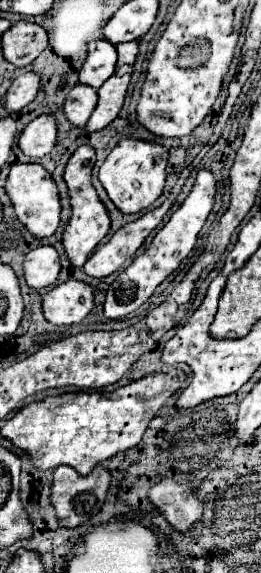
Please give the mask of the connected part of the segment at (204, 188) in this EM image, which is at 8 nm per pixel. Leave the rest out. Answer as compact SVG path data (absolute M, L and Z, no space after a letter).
M208 169L198 171L198 179L196 185L192 187L190 195L186 197L186 201L182 203L182 207L178 207L170 221L156 233L156 237L152 239L152 243L148 245L148 249L136 257L128 269L124 269L114 283L108 287L106 291L106 301L104 301L104 315L108 319L124 319L126 315L130 315L132 311L136 311L144 301L150 299L150 295L154 293L154 289L172 273L176 271L176 267L188 257L188 253L194 249L196 245L196 237L200 233L200 229L206 223L208 213L212 211L214 205L214 193L216 193L216 181L212 177L212 173Z

